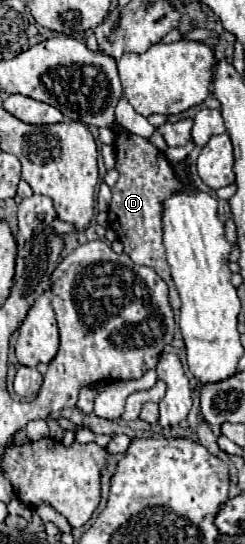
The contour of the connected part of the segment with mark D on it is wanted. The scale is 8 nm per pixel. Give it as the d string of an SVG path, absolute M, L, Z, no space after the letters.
M119 125L115 127L115 157L117 157L117 171L119 181L115 183L113 199L109 205L109 227L117 233L123 243L125 253L137 265L147 265L155 269L155 273L167 283L169 287L169 303L175 313L179 313L179 297L177 289L171 281L171 269L165 257L163 245L163 201L179 191L183 191L183 183L177 179L175 169L167 161L165 153L153 147L147 139L127 133Z

